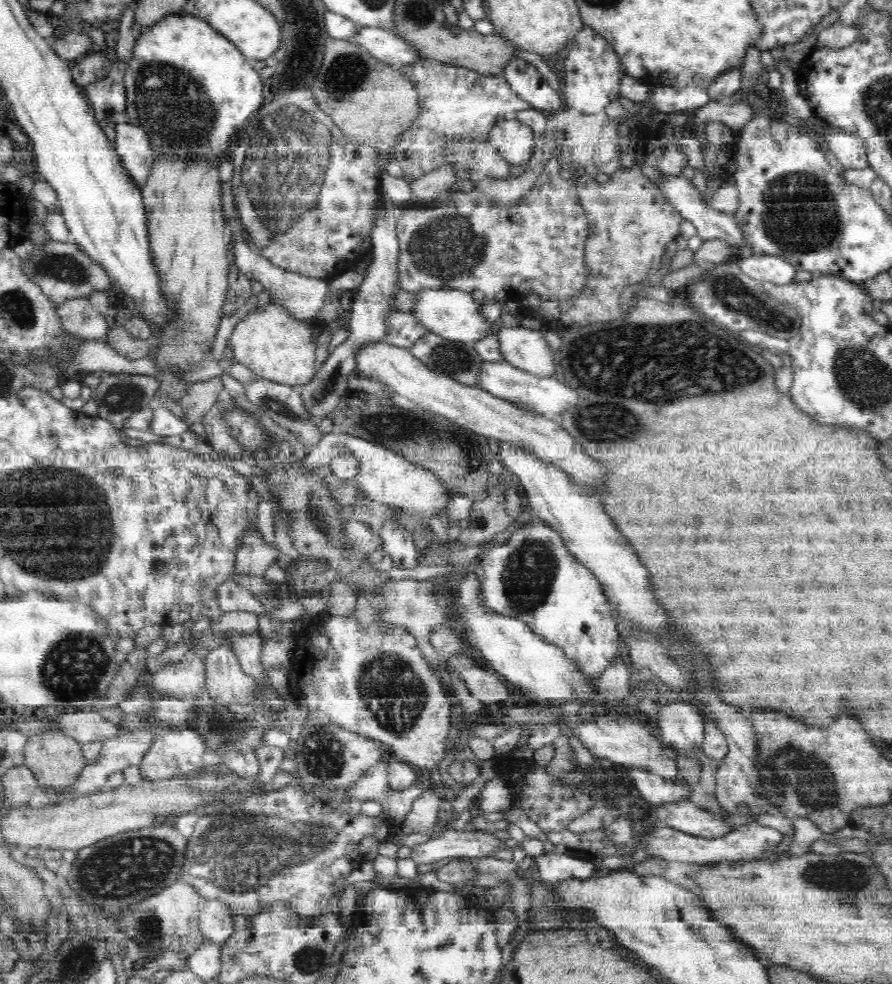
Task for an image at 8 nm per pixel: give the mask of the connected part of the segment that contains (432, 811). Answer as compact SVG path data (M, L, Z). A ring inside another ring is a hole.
M432 790L422 793L413 801L411 811L403 820L404 829L408 828L414 832L429 833L435 829L446 827L438 821L440 803L441 800L437 798L436 793Z

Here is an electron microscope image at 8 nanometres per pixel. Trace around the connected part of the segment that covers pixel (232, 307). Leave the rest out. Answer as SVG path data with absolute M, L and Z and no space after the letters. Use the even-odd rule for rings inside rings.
M228 237L228 248L227 257L229 260L228 268L228 280L227 280L227 292L223 298L222 316L232 316L235 312L240 310L241 306L250 298L251 279L246 273L240 271L235 264L233 258L233 247L231 246L231 237Z

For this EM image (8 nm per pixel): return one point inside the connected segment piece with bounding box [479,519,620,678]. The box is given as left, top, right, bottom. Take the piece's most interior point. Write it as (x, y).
(533, 577)

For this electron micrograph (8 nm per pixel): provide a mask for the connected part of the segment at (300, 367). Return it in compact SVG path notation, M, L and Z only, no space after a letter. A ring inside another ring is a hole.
M284 305L260 308L248 314L240 324L237 324L229 338L233 359L247 366L260 379L268 379L288 386L305 385L314 376L316 364L314 342L312 342L310 326L298 322L297 317Z

